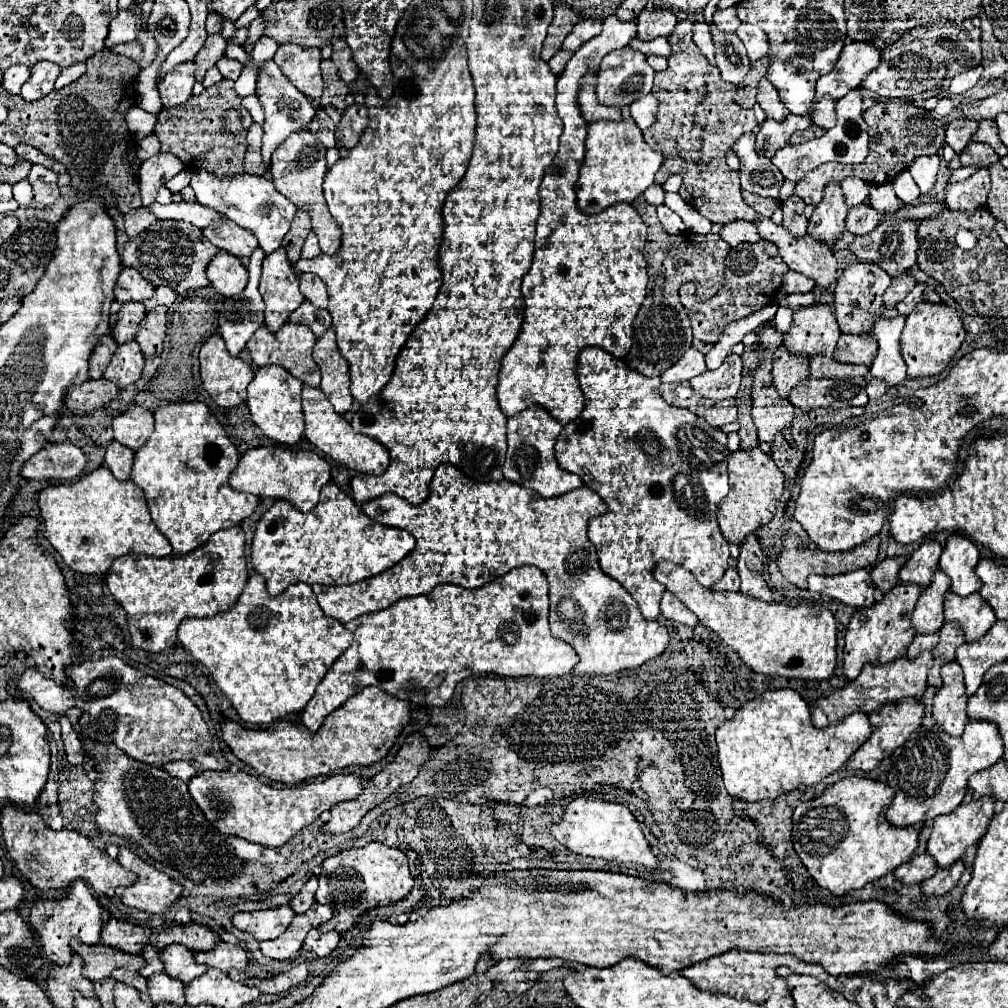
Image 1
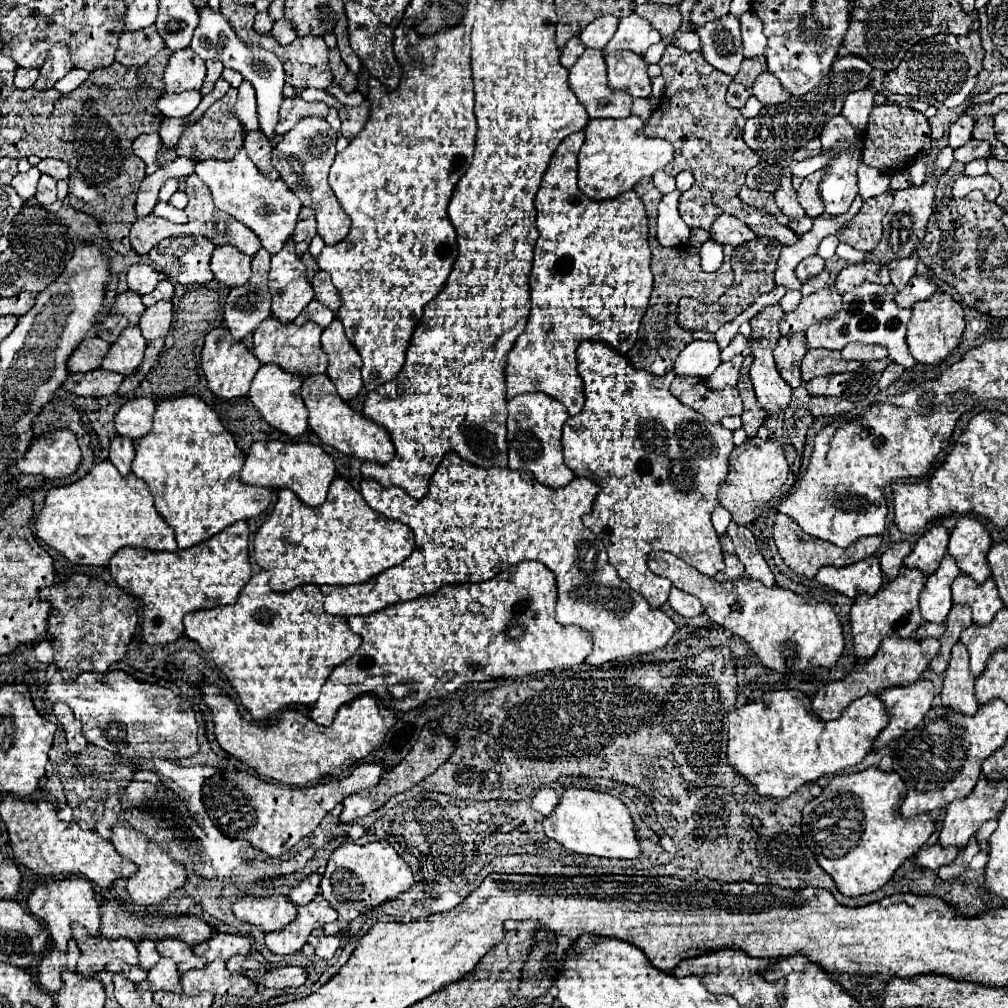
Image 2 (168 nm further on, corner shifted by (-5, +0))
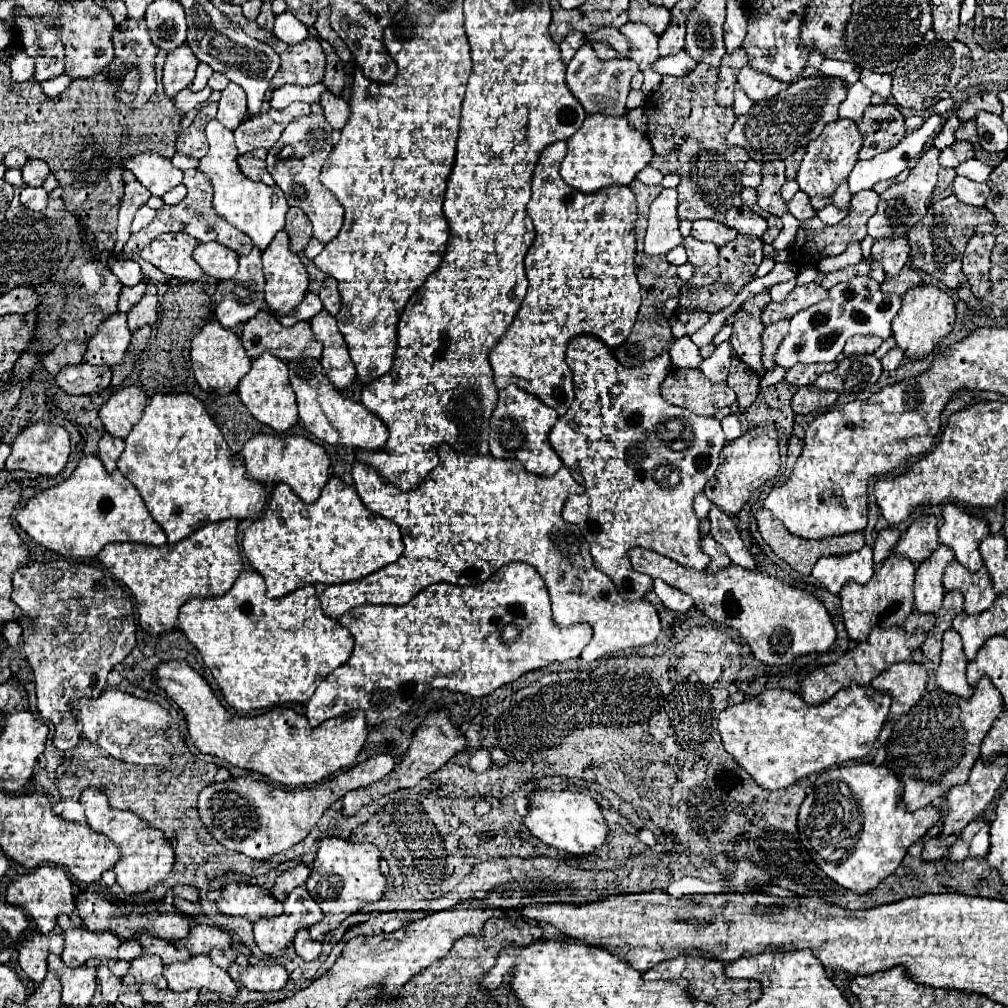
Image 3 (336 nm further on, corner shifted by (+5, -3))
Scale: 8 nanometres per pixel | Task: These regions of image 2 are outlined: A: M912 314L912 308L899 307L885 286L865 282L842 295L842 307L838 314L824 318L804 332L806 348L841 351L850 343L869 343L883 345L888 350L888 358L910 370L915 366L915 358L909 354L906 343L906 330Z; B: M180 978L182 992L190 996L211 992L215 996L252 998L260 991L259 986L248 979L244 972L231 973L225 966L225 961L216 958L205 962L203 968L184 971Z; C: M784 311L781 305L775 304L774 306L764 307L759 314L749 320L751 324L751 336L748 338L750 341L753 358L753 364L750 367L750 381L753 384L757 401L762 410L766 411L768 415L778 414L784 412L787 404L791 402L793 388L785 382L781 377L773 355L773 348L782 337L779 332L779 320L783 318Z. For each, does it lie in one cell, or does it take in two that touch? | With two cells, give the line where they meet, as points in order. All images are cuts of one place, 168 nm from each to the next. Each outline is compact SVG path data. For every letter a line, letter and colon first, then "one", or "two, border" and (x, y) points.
A: one
B: one
C: one

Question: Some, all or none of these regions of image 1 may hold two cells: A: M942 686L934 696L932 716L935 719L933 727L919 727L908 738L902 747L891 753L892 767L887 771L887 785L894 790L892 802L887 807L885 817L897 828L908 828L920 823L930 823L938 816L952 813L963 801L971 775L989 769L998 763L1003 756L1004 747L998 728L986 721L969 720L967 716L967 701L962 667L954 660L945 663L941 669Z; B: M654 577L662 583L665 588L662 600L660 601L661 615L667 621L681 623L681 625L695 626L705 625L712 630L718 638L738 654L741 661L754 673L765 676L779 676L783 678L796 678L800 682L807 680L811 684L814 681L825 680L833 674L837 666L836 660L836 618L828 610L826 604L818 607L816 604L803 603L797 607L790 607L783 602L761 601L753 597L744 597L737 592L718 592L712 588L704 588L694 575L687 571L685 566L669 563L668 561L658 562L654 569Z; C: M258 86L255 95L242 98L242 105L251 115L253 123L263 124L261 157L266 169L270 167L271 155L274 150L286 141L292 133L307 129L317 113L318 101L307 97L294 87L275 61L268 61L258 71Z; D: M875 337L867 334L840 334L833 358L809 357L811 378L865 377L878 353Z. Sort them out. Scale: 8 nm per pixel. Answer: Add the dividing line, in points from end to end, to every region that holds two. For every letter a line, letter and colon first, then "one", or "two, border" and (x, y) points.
A: two, border (969, 720), (962, 732), (957, 736), (953, 736), (935, 725)
B: two, border (665, 590), (671, 592), (695, 616), (699, 623)
C: two, border (255, 93), (263, 107), (263, 123)
D: two, border (832, 358), (846, 363), (862, 363), (869, 367)

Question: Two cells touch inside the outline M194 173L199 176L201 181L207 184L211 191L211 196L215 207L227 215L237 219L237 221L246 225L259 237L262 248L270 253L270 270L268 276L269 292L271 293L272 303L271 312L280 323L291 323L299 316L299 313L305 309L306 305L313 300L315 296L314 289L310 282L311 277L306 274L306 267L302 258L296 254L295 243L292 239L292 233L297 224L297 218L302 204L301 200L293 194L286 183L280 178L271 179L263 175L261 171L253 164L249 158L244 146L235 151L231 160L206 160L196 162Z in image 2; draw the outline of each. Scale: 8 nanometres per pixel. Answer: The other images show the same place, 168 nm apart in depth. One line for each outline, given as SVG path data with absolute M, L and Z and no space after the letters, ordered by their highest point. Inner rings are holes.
M244 146L235 151L231 160L196 162L194 173L209 187L215 207L249 227L270 255L280 251L292 236L302 207L301 200L283 180L271 179L257 170Z
M290 236L280 251L270 255L268 286L272 297L271 312L280 323L294 322L299 313L313 300L315 292L310 280L311 277L306 274L306 267L302 258L296 254L295 243Z

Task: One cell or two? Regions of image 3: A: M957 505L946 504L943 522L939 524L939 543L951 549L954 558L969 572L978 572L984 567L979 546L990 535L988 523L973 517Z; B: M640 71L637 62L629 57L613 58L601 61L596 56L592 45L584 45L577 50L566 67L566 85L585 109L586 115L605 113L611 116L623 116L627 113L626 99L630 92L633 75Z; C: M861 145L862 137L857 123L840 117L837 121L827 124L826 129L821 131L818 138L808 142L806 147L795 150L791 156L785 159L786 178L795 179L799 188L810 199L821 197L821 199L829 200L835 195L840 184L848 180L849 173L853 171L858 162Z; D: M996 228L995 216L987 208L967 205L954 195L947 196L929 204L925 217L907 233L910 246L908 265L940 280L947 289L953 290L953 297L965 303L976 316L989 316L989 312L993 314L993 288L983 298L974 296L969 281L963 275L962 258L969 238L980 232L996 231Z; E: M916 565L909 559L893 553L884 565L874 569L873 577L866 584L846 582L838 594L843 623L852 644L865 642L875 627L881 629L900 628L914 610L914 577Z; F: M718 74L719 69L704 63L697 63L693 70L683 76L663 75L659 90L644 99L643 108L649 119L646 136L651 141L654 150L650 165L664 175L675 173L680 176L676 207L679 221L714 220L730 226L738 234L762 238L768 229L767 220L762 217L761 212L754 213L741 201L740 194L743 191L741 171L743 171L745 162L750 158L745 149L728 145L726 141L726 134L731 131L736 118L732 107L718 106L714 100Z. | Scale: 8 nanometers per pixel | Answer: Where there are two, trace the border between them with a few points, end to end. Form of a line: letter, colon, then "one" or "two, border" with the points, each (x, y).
A: one
B: one
C: two, border (806, 147), (800, 163), (795, 178)
D: one
E: one
F: one

